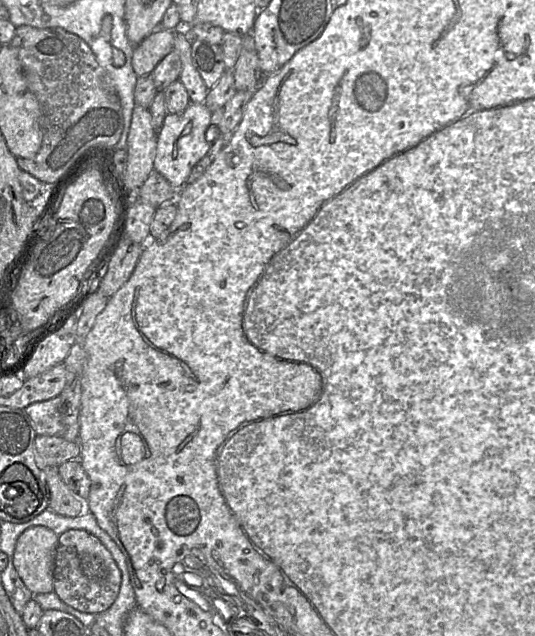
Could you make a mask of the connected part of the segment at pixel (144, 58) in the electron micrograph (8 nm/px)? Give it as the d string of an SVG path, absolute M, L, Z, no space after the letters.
M157 28L134 47L132 67L138 77L152 73L158 63L174 50L175 30Z

